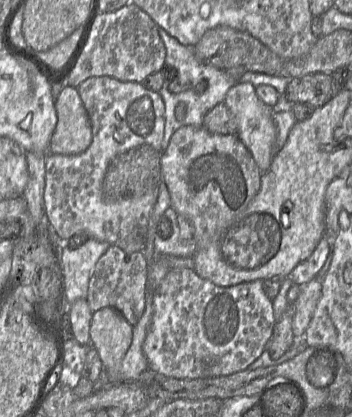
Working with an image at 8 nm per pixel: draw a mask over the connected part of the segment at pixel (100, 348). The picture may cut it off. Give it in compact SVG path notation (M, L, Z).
M105 307L93 312L89 333L90 345L97 350L110 383L120 383L121 365L132 343L133 326L119 311Z

